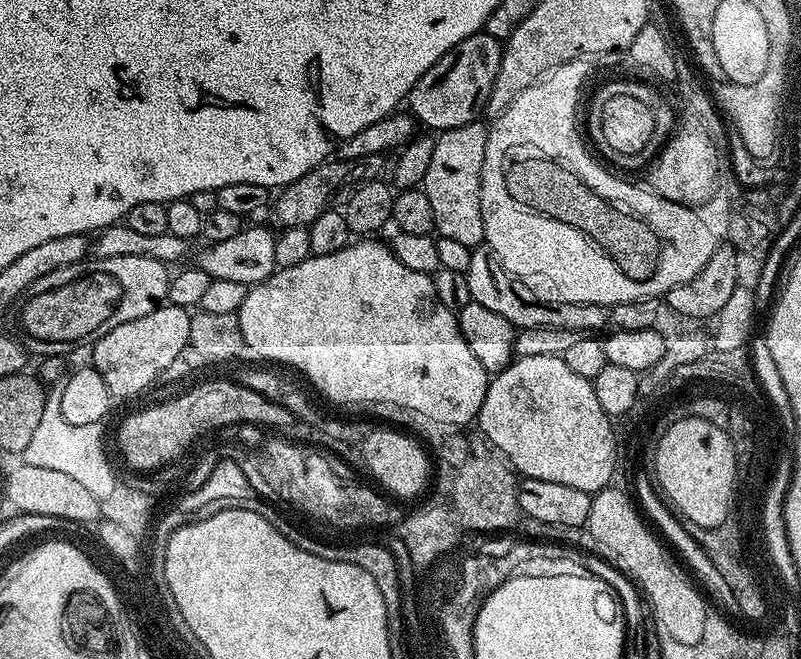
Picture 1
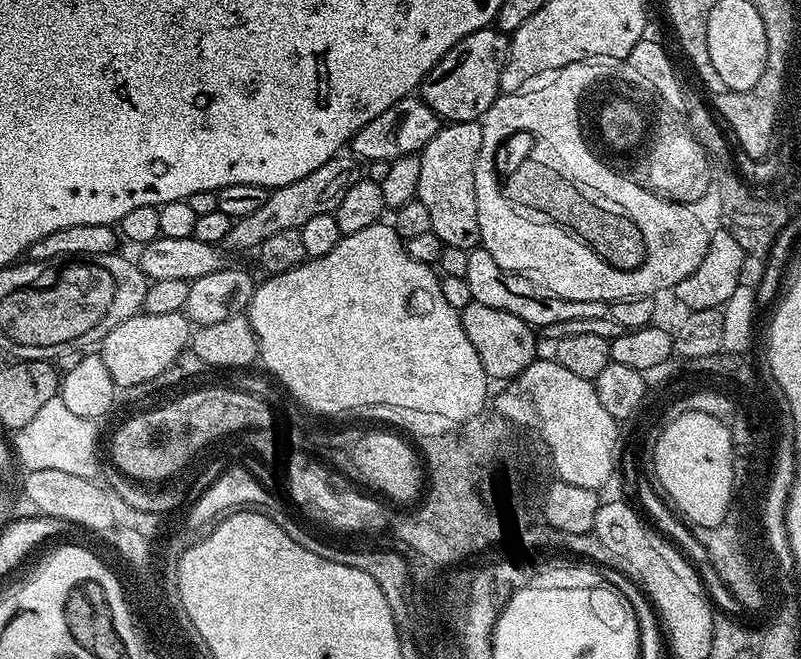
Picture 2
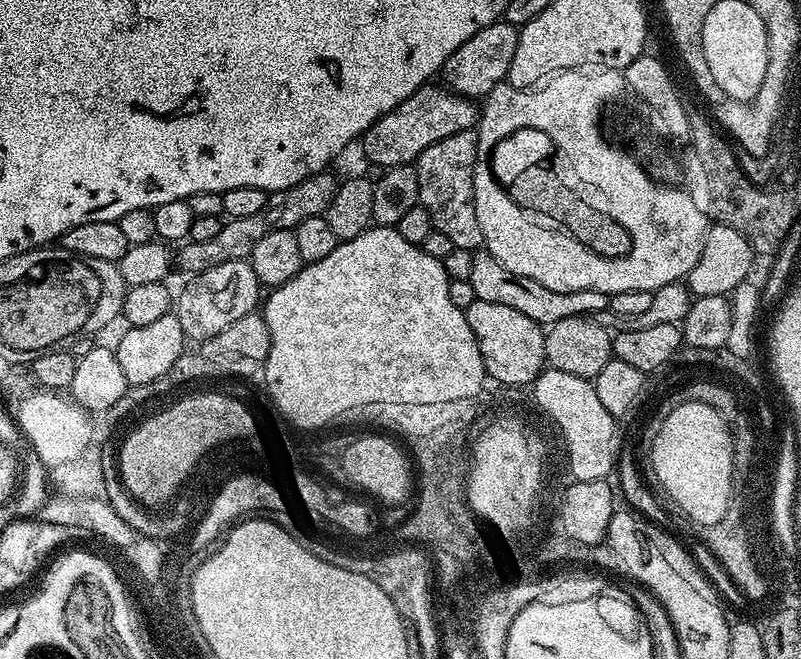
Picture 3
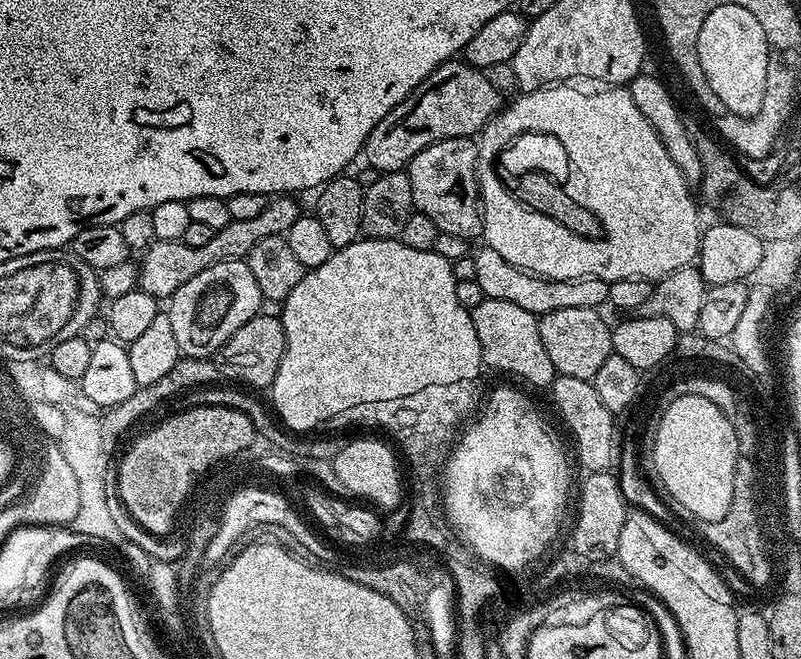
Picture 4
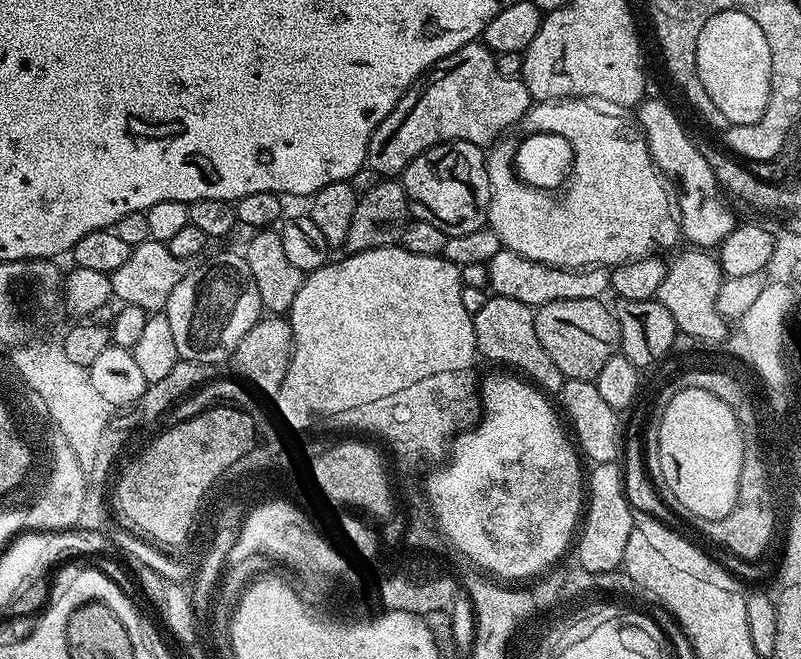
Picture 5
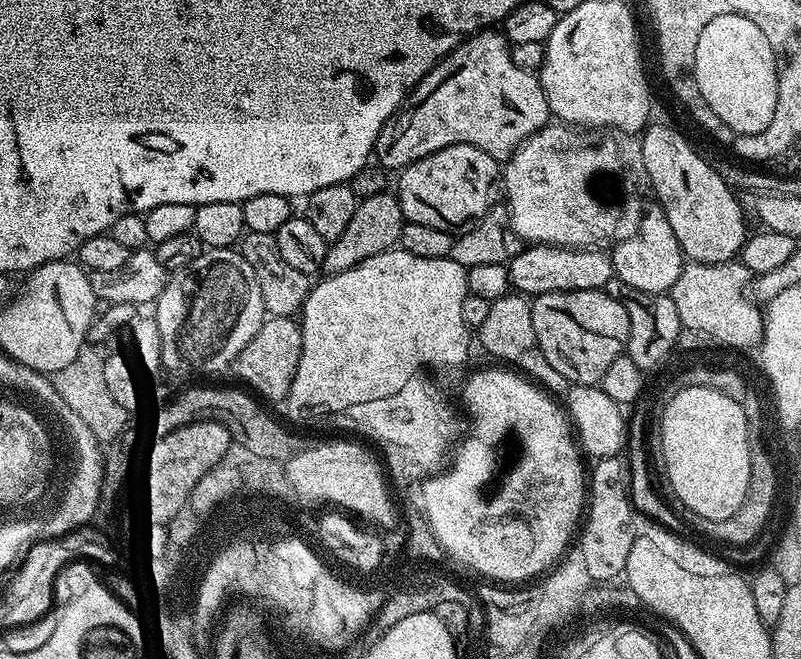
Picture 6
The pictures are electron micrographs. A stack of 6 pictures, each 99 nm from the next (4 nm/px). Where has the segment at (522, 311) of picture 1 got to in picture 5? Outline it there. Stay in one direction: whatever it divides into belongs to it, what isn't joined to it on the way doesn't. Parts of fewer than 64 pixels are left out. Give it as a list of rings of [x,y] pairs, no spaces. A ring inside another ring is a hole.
[[[501,247],[488,260],[488,288],[502,298],[514,298],[514,302],[522,302],[529,306],[539,306],[546,302],[562,302],[570,298],[601,299],[610,288],[610,272],[607,267],[587,268],[555,268],[549,264],[539,264],[530,258],[522,258],[522,254],[510,251],[509,248]]]

